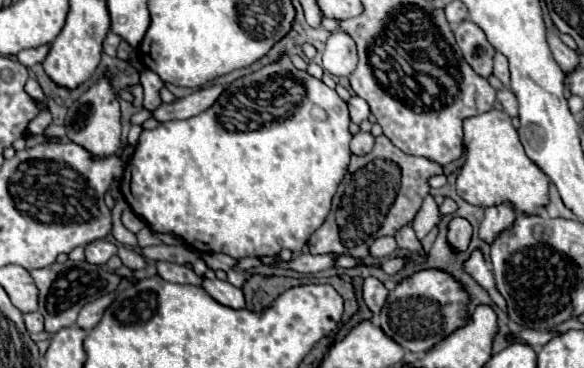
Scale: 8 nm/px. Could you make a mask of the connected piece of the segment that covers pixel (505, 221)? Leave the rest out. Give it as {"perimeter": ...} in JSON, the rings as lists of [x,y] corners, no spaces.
{"perimeter":[[[503,202],[503,204],[497,204],[497,206],[489,206],[489,208],[485,210],[485,218],[483,218],[481,228],[479,228],[481,238],[491,244],[493,238],[495,238],[499,232],[507,230],[507,228],[513,224],[515,216],[517,216],[517,212],[513,210],[513,206],[511,206],[509,202]]]}

